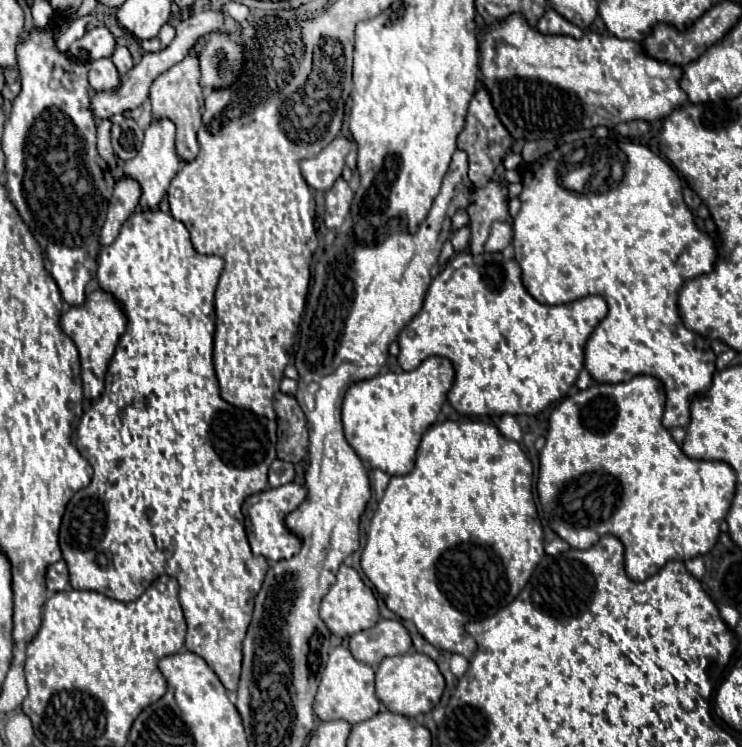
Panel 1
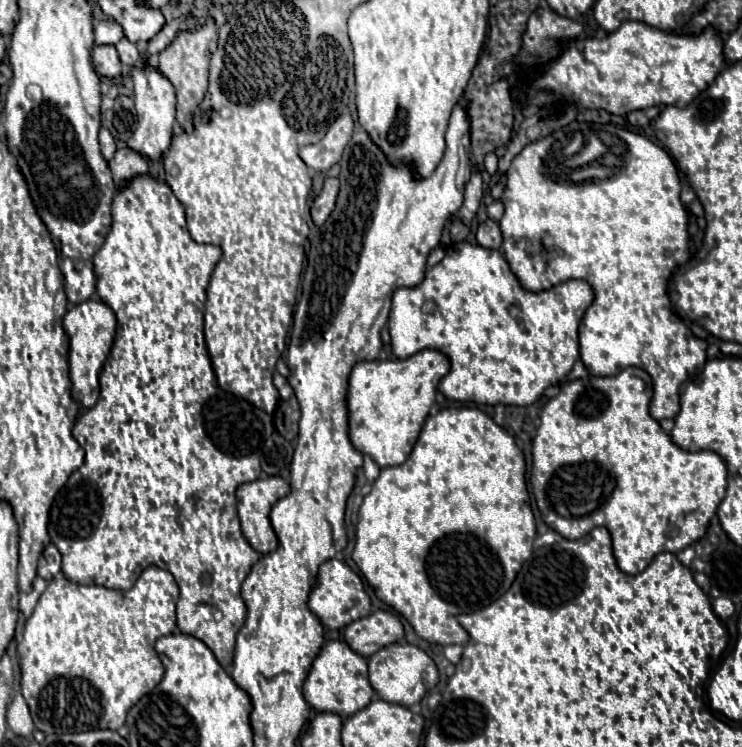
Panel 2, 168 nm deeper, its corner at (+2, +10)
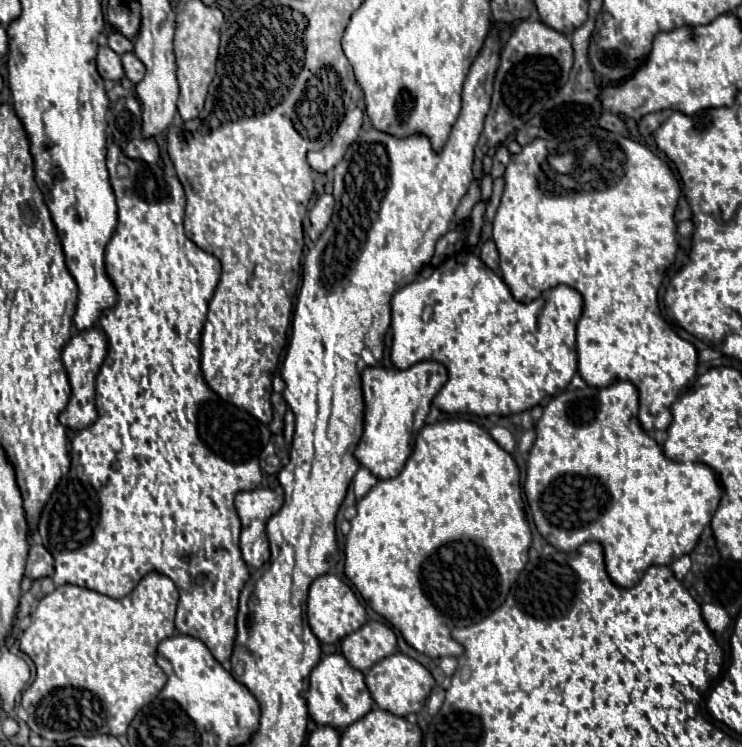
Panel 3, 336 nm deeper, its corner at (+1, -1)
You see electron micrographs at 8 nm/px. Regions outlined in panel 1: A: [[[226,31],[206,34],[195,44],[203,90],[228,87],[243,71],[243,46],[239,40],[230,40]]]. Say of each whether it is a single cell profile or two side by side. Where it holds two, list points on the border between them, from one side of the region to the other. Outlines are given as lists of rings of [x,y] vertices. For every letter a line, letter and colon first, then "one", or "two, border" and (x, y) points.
A: one

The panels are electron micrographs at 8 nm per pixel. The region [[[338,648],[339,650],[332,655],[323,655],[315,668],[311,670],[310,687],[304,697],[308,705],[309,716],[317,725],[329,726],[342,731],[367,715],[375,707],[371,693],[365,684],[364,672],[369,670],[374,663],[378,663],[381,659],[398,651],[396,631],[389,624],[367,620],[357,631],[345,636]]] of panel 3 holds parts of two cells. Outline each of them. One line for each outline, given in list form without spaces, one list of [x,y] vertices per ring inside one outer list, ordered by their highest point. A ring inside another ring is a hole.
[[[367,620],[338,645],[339,653],[358,671],[366,672],[381,659],[398,651],[396,631],[389,624]]]
[[[336,651],[322,656],[311,670],[310,687],[304,694],[310,718],[319,726],[329,726],[339,731],[358,721],[375,707],[371,693],[365,684],[364,672],[351,667],[348,659]]]

